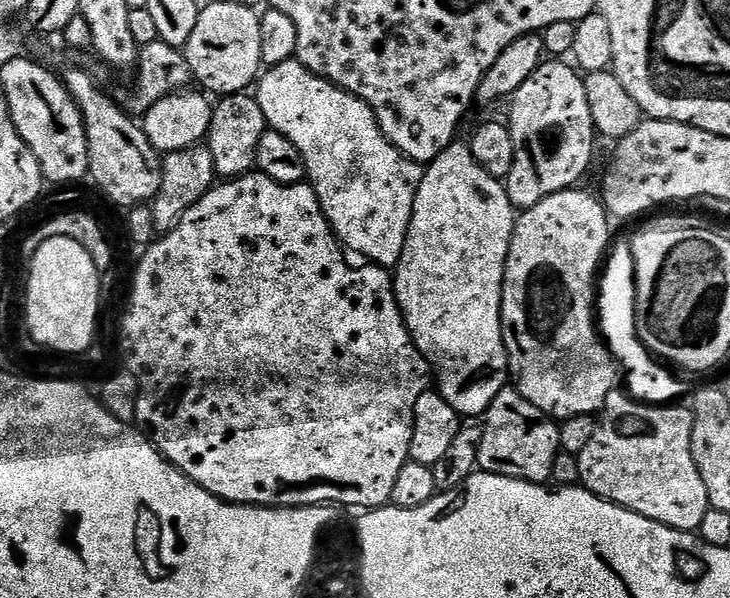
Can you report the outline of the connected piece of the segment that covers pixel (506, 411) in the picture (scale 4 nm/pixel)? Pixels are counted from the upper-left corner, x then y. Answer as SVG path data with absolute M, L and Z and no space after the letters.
M506 386L494 398L482 417L484 433L480 447L479 467L499 476L513 476L515 480L528 480L544 484L552 480L554 458L560 450L560 430L557 421L538 406L526 402L515 387Z

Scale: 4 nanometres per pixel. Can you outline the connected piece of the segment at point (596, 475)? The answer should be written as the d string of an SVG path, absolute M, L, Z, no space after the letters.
M623 391L612 392L606 398L604 407L598 413L596 429L594 430L594 439L582 450L578 457L580 461L580 484L588 491L600 497L601 500L609 500L611 504L617 504L619 508L630 510L642 518L650 518L659 524L665 524L671 528L676 528L679 532L695 533L702 526L703 518L709 510L708 495L706 494L706 482L702 482L702 474L698 474L698 466L694 462L692 453L692 413L687 407L672 408L676 406L664 406L668 408L651 408L648 404L635 404L628 396L623 396Z

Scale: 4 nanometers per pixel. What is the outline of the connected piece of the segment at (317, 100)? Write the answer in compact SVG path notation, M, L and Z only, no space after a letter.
M295 58L267 69L259 77L254 95L258 106L262 106L265 125L273 132L286 134L286 138L290 138L290 142L298 146L298 154L302 154L304 159L307 183L316 191L320 209L341 245L349 253L352 251L365 256L368 259L365 261L373 265L395 269L402 254L402 246L406 242L414 198L420 179L424 177L424 168L410 157L403 156L386 139L380 123L372 113L372 107L365 100L360 100L337 84L331 84L321 76L314 75L305 64Z

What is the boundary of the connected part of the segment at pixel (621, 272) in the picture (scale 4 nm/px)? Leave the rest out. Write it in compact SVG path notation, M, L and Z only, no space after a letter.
M627 243L611 249L602 268L602 279L598 284L598 328L606 341L606 347L621 369L628 371L628 380L634 387L649 388L656 396L665 396L672 402L684 388L667 372L663 363L654 359L636 334L636 267L631 247Z

